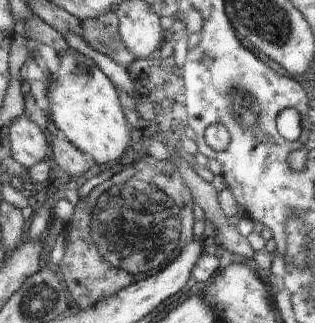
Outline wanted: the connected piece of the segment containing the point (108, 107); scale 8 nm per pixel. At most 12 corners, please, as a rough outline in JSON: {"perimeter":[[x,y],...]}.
{"perimeter":[[70,49],[46,92],[56,133],[101,168],[131,127],[119,91]]}

